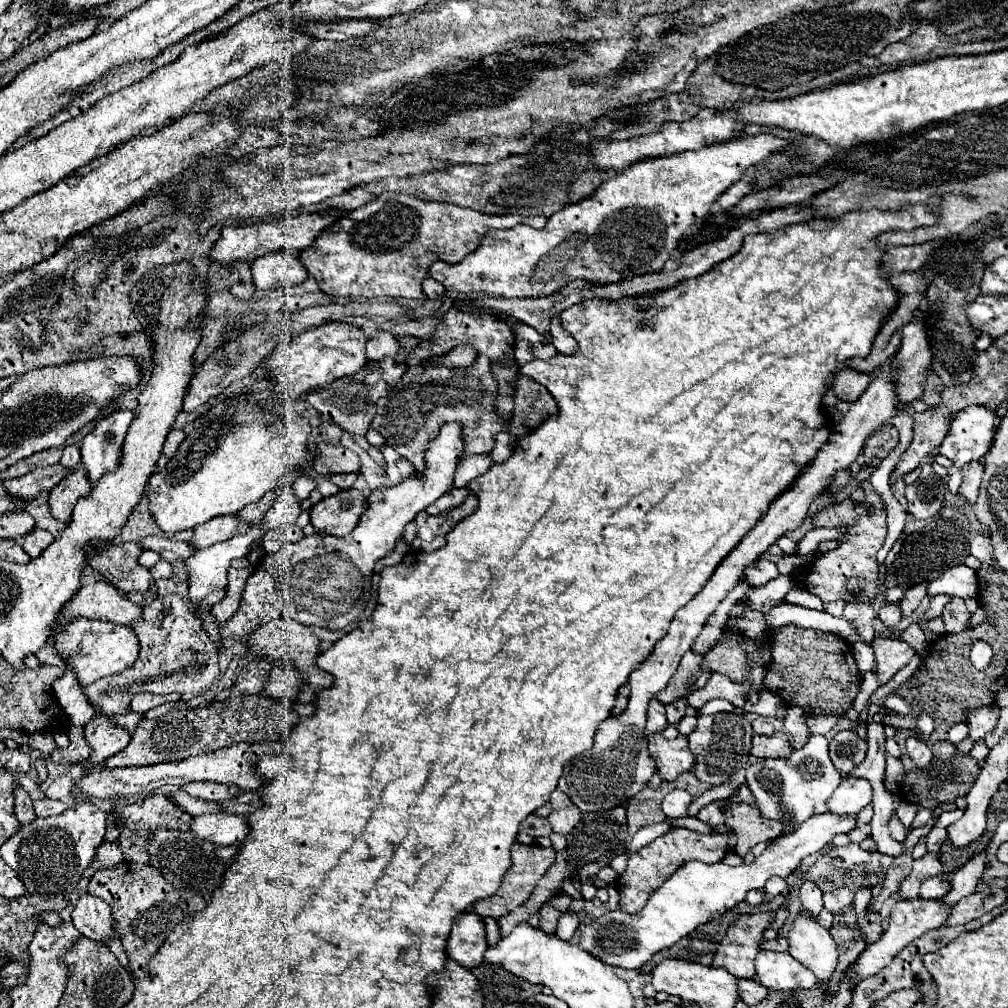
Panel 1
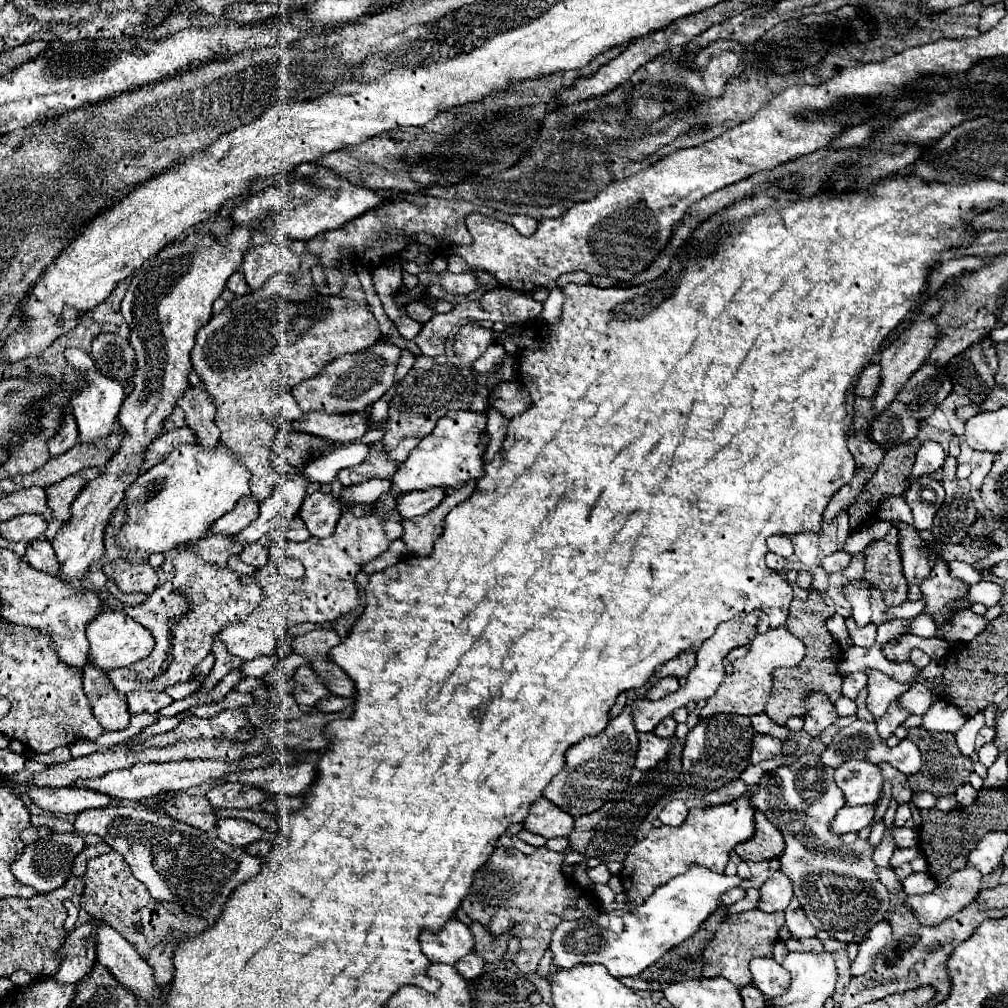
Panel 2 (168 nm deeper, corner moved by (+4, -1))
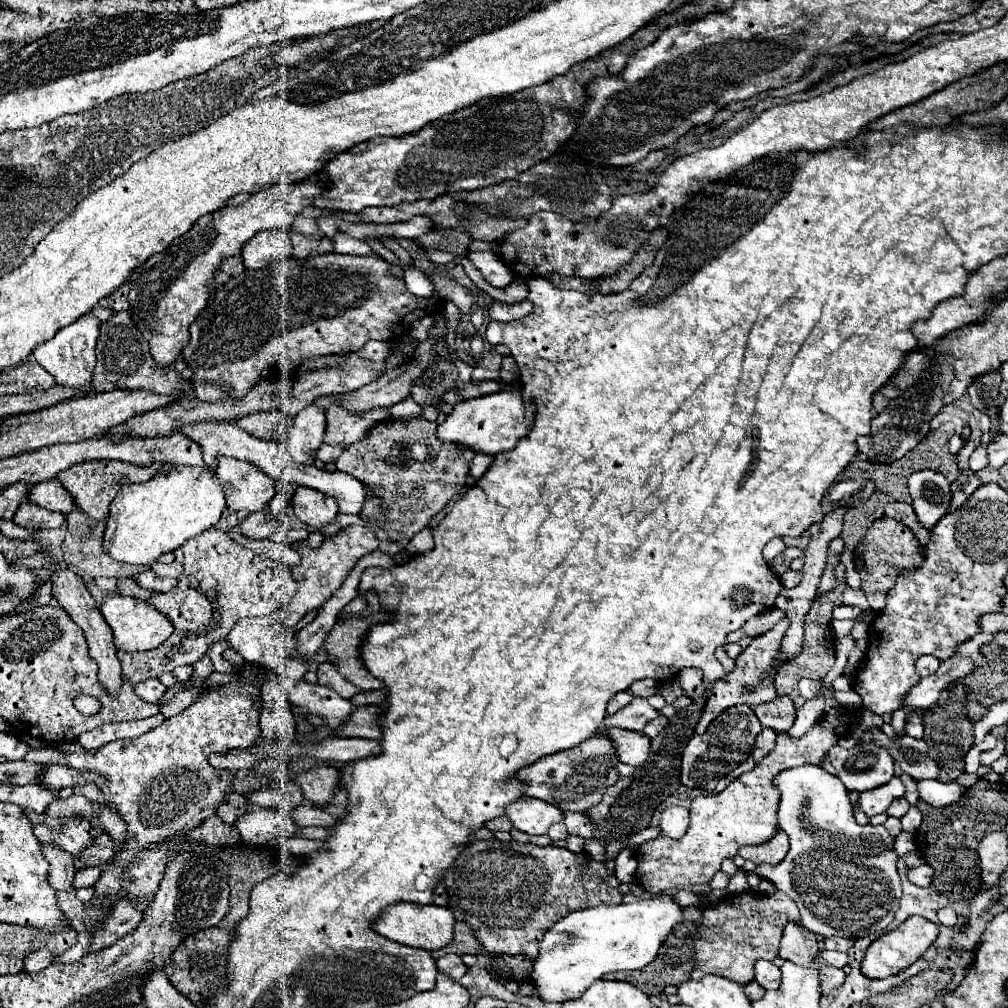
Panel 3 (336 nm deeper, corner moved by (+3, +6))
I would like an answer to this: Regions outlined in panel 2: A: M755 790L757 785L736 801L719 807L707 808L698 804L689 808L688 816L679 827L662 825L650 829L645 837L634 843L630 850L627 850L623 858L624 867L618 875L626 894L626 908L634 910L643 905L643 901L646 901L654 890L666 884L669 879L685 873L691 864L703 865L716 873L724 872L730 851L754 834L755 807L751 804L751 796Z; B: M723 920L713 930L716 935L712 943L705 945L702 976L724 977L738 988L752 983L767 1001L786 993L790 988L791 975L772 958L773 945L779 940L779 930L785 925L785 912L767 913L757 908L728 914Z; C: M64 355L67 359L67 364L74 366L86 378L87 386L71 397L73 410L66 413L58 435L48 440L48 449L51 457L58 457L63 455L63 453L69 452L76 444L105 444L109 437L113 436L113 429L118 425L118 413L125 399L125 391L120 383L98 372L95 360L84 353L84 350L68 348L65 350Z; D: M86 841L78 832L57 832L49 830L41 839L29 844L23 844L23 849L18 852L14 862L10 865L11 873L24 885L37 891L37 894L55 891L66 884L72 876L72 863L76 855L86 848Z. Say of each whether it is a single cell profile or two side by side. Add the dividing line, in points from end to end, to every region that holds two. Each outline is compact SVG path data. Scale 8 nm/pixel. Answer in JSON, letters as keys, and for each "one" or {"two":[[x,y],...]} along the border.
{"A":"one","B":{"two":[[771,956],[756,956],[748,963],[752,982]]},"C":{"two":[[71,411],[77,428],[77,443]]},"D":"one"}

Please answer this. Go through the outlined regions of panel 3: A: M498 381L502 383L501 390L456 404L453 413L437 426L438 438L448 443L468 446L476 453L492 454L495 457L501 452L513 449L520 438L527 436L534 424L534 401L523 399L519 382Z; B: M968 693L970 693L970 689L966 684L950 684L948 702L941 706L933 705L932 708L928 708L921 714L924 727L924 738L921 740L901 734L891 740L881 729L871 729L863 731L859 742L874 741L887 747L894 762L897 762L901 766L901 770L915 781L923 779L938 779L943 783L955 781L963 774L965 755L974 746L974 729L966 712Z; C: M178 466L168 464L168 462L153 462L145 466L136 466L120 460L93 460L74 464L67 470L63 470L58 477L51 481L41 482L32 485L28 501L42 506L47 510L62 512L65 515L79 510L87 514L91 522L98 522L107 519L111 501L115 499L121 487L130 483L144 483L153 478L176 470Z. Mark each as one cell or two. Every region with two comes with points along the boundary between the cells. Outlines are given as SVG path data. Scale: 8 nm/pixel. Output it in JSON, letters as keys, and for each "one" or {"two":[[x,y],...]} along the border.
{"A":"one","B":{"two":[[922,738],[926,752],[940,769],[938,779]]},"C":{"two":[[58,477],[58,480],[72,495],[77,508]]}}

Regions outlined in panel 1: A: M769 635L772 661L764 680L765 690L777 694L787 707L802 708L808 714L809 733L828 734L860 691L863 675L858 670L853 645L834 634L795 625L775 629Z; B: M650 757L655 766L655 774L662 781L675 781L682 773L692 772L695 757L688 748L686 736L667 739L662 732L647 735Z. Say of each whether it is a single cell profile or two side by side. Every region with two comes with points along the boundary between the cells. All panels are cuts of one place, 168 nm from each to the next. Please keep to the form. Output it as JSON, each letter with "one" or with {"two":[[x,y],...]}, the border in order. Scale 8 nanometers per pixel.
{"A":{"two":[[808,717],[817,713],[837,714],[840,717]]},"B":"one"}

